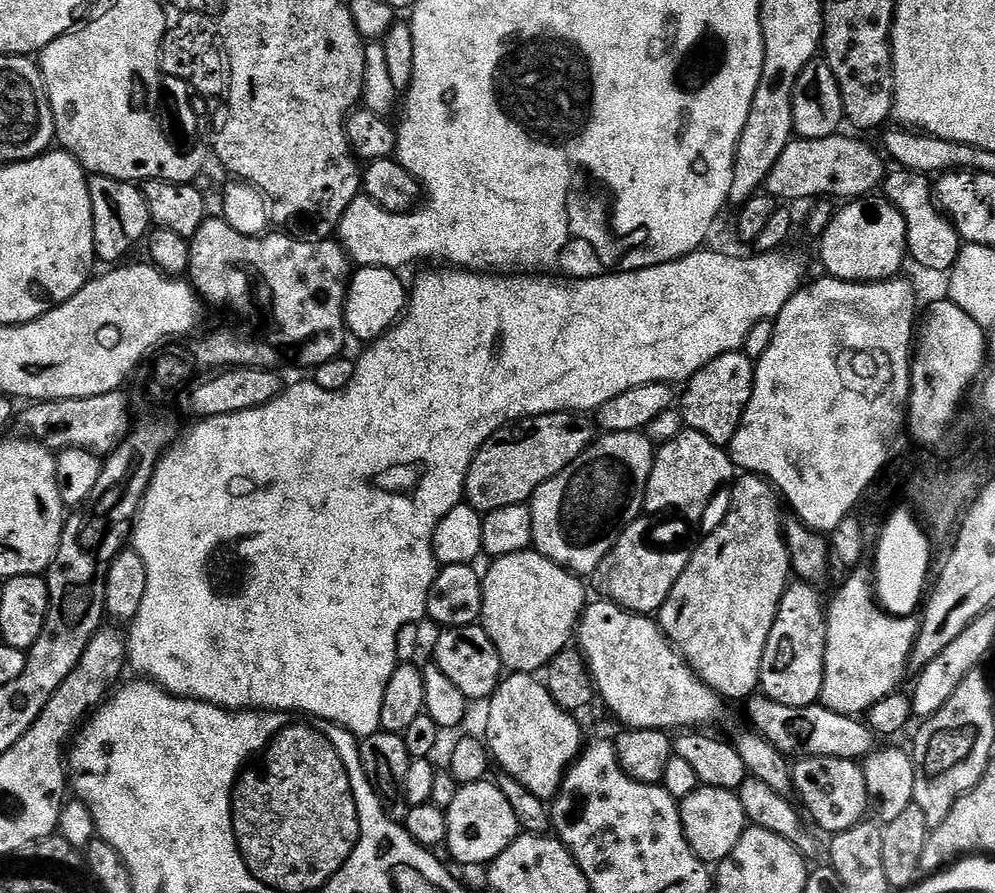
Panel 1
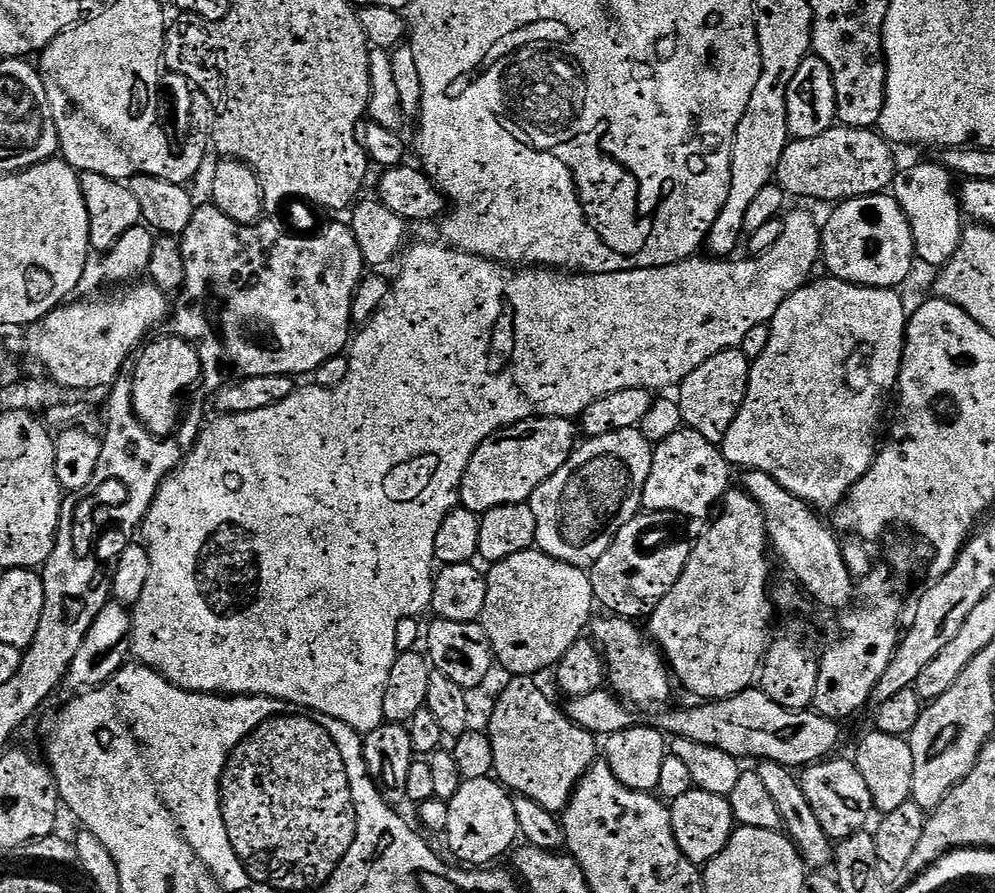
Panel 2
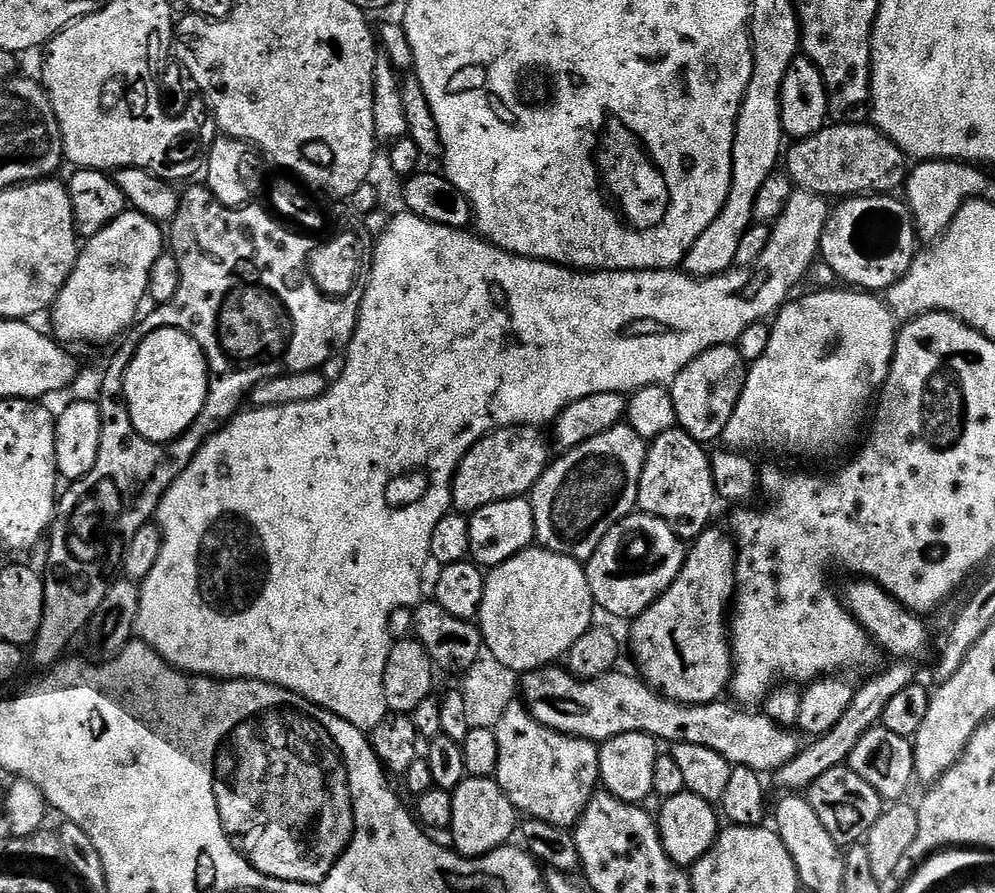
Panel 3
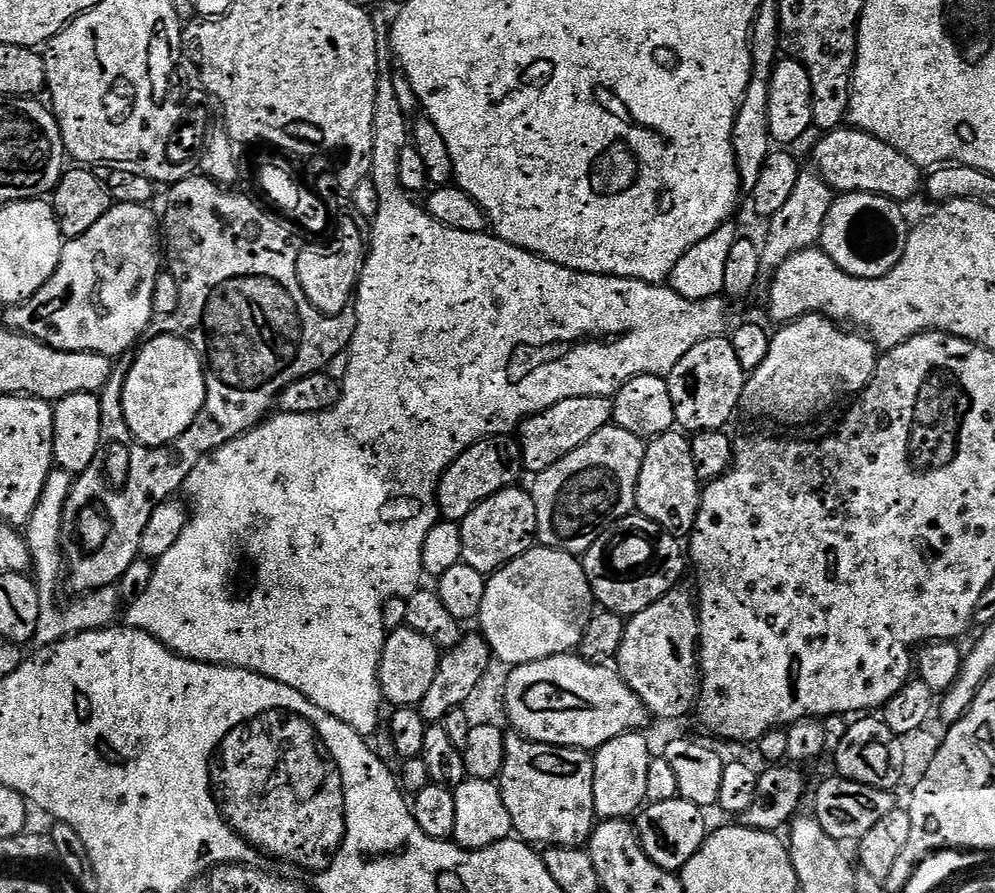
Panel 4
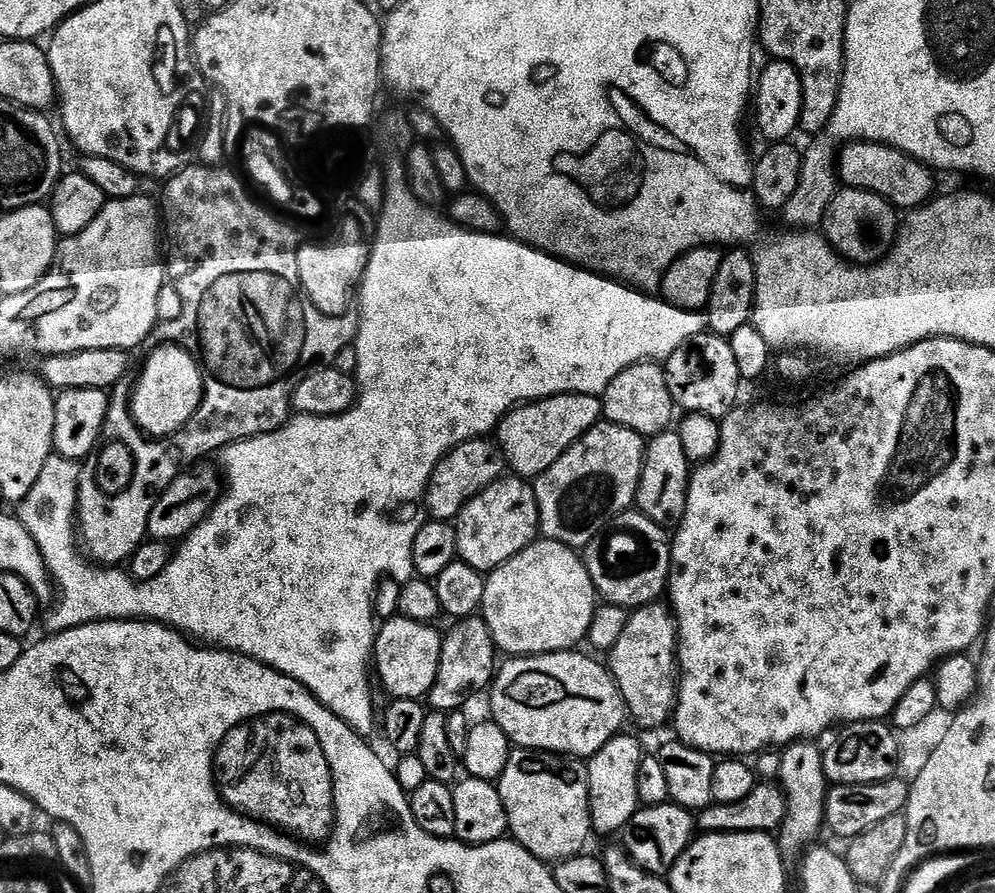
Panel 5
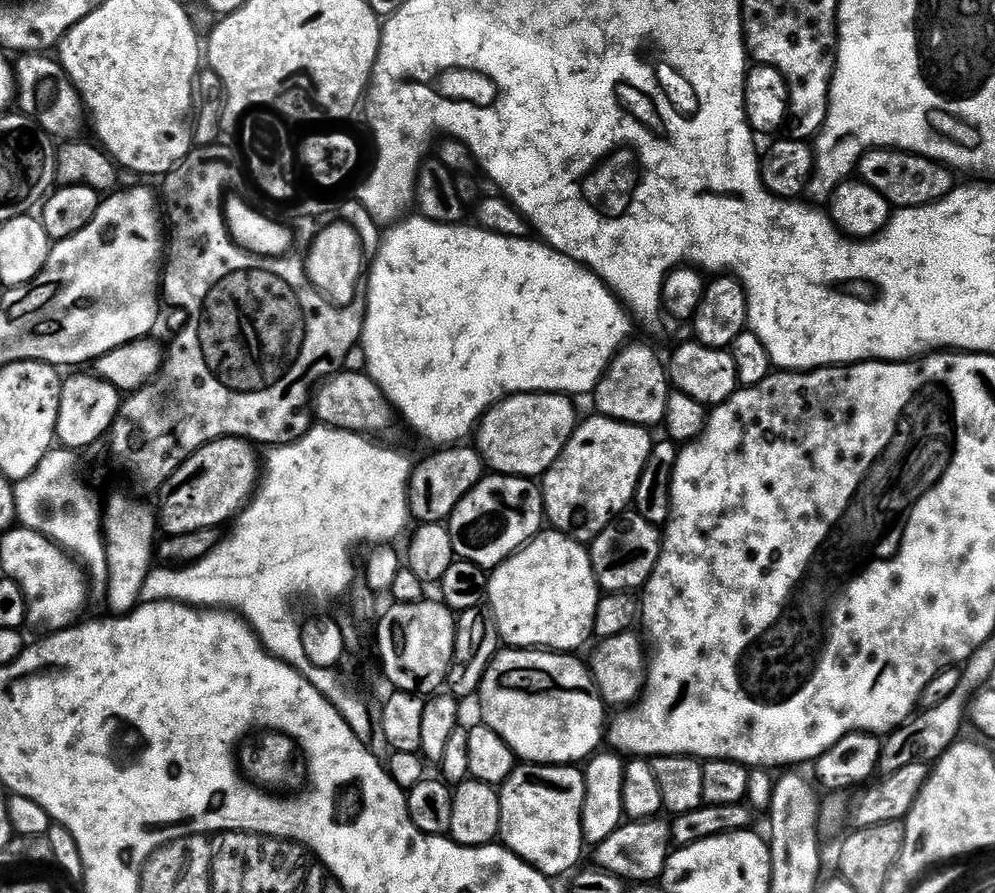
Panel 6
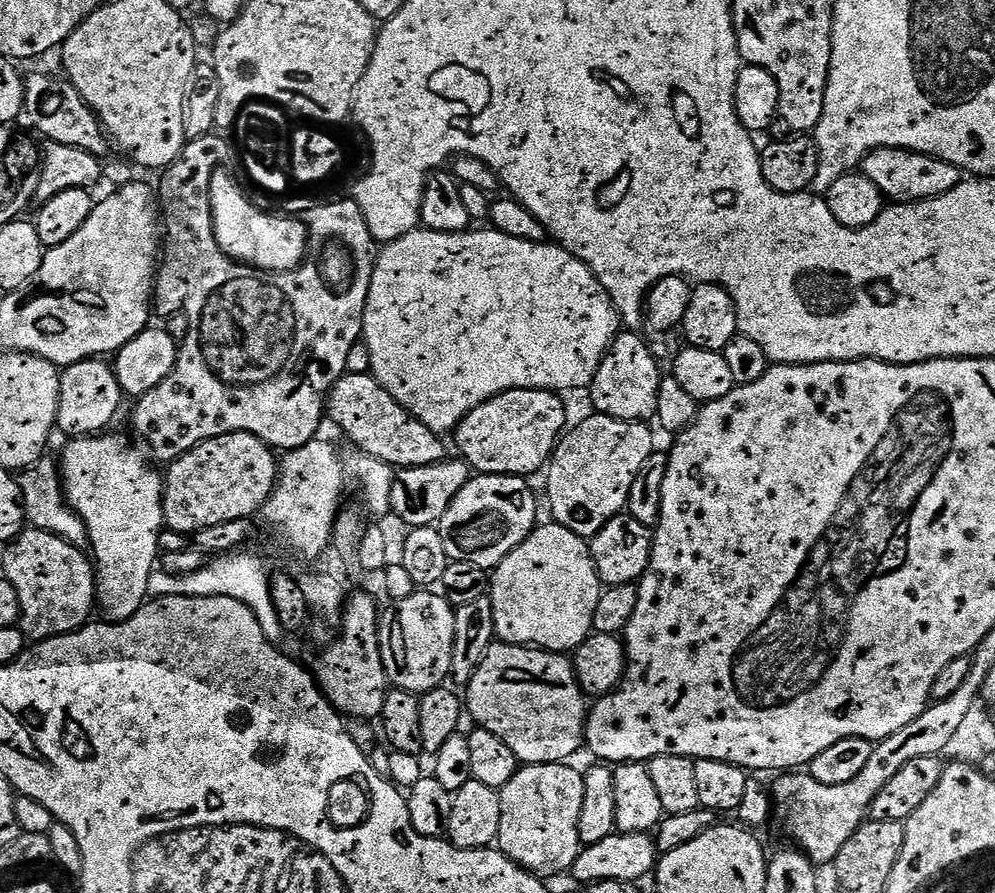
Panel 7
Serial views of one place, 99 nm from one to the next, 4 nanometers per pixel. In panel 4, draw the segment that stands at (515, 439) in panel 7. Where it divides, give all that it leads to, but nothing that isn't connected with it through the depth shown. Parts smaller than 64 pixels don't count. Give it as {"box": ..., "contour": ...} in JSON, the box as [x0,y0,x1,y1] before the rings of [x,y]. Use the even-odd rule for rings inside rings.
{"box":[518,396,612,474],"contour":[[[587,396],[586,398],[566,398],[566,402],[558,402],[554,406],[542,410],[538,414],[534,414],[529,420],[525,420],[521,423],[518,429],[518,441],[523,467],[527,469],[528,472],[530,470],[532,474],[548,470],[550,466],[554,466],[554,462],[566,458],[566,454],[578,450],[578,446],[582,446],[582,442],[590,442],[590,438],[594,438],[594,434],[598,434],[598,430],[607,428],[611,424],[612,401],[609,397]]]}

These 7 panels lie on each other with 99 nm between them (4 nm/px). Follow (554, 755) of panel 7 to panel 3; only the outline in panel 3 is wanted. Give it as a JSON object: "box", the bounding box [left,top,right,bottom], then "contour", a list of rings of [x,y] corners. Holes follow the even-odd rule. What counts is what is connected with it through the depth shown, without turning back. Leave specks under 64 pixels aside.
{"box":[522,666,802,774],"contour":[[[549,666],[540,668],[537,672],[527,673],[523,677],[522,700],[535,720],[554,729],[555,732],[565,732],[567,736],[603,742],[618,734],[641,732],[647,736],[656,737],[660,742],[668,740],[669,745],[710,746],[710,750],[718,750],[718,754],[722,754],[722,758],[726,758],[734,766],[753,768],[755,772],[761,774],[771,773],[786,762],[790,762],[790,758],[797,756],[802,749],[802,742],[799,740],[801,737],[795,731],[775,724],[767,714],[760,713],[759,716],[756,710],[745,710],[732,702],[727,702],[728,704],[724,704],[725,702],[675,704],[673,700],[668,700],[659,692],[653,692],[643,679],[633,676],[623,676],[620,670],[613,670],[602,680],[580,680],[563,667]]]}

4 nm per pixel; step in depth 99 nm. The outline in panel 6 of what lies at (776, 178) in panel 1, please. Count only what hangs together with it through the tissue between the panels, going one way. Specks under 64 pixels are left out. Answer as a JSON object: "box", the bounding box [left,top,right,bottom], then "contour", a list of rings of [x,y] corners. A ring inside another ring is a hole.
{"box":[858,148,954,209],"contour":[[[873,148],[865,152],[858,165],[859,179],[878,190],[878,194],[882,194],[893,209],[926,206],[950,195],[954,187],[951,175],[953,173],[945,165],[928,156],[916,156],[913,152],[890,148]]]}

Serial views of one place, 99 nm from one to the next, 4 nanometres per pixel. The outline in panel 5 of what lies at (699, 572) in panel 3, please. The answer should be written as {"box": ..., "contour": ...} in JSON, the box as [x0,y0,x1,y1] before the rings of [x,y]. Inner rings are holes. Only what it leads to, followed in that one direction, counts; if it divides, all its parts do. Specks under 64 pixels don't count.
{"box":[606,603,678,728],"contour":[[[663,603],[635,609],[626,630],[606,656],[606,667],[616,680],[629,717],[644,728],[660,728],[674,714],[678,694],[678,626]],[[664,607],[664,608],[663,608]]]}

